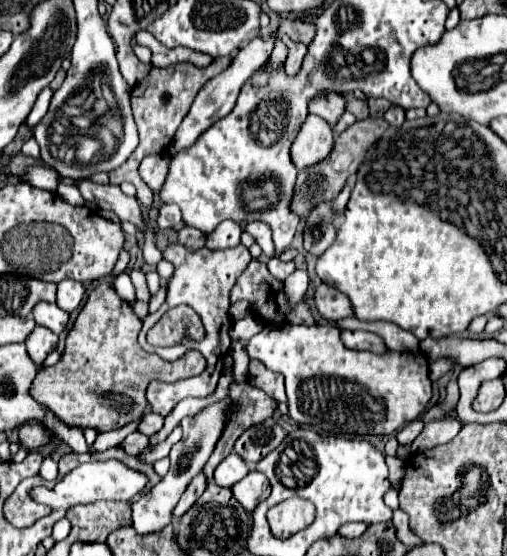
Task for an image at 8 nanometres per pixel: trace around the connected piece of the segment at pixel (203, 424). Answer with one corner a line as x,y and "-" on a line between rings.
225,398
209,408
205,408
203,412
199,412
197,416
193,418
183,418
181,420
181,428
183,428
183,440
177,442
173,448
171,448
171,468
169,472
163,476
163,480
153,486
145,496
141,496
135,504
133,504
133,528
137,530
137,534
153,534
157,530
163,530
167,524
171,524
173,520
173,506
177,506
181,494
185,492
187,484
191,482
191,478
195,474
199,474
205,466
205,462
209,460
213,448
215,448
215,442
219,440
221,436
221,430
225,426
225,418
229,414
229,408
231,408
231,402

